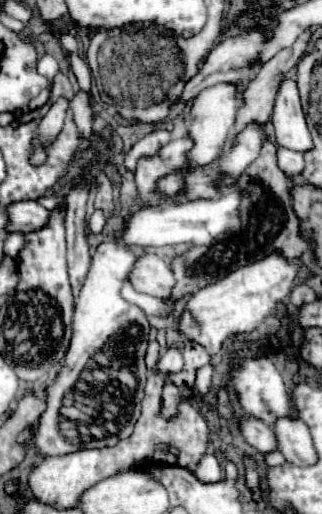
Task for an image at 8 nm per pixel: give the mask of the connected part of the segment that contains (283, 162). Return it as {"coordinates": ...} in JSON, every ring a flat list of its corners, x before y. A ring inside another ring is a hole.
{"coordinates":[[279,147,277,149,277,161,279,161,279,169,289,175,289,177,295,177,295,175,301,175,303,171,303,155,297,153,297,151,291,151,291,149,285,149,285,147]]}

